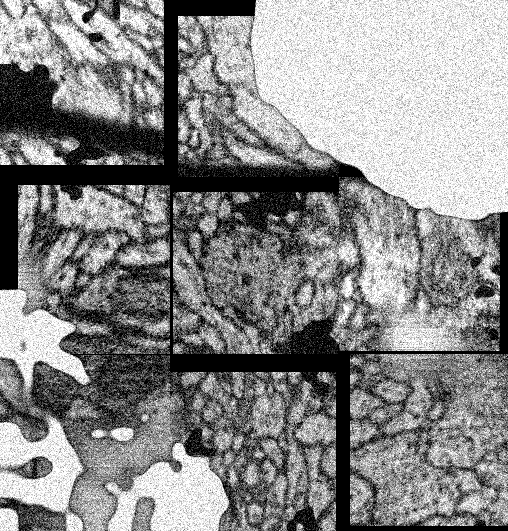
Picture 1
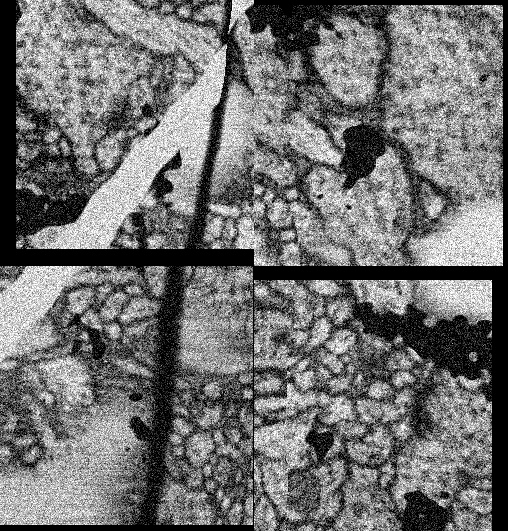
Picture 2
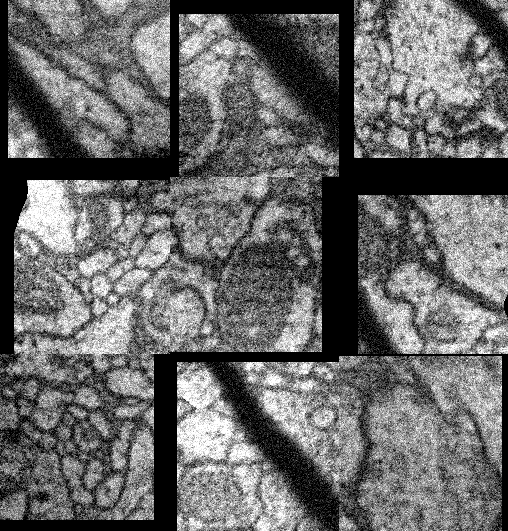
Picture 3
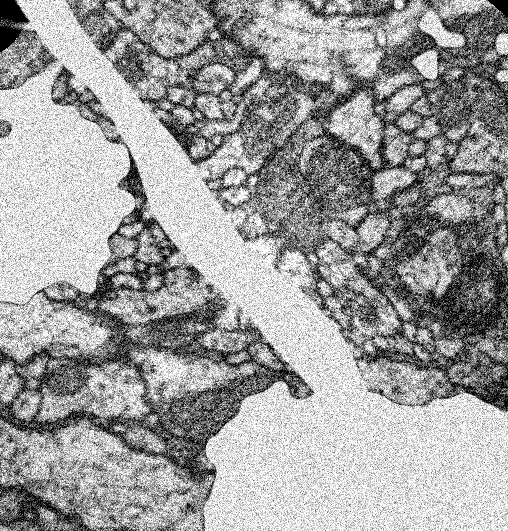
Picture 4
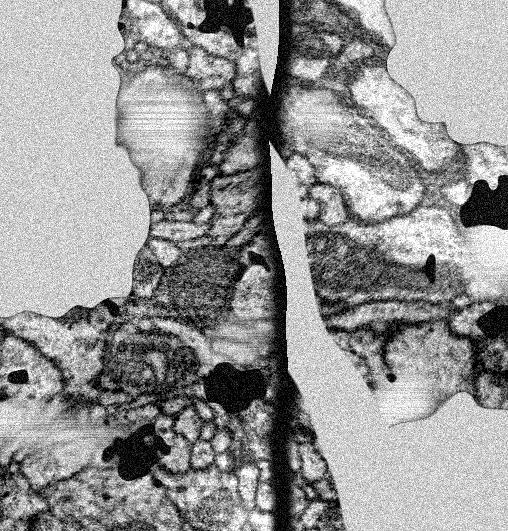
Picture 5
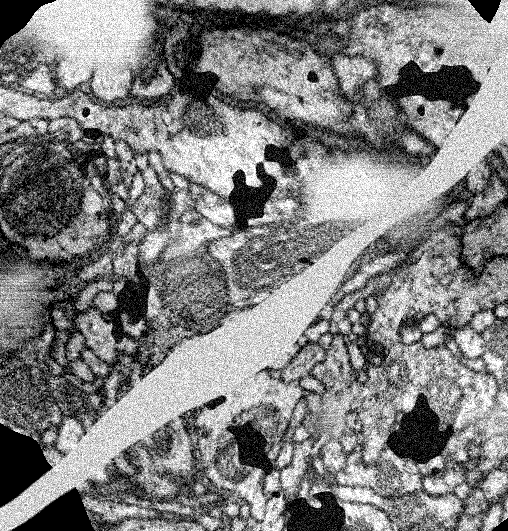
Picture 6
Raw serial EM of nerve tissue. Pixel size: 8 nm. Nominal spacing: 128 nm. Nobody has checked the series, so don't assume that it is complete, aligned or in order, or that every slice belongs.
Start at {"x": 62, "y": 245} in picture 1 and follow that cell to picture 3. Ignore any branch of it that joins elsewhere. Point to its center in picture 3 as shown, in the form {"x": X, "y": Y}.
{"x": 102, "y": 260}

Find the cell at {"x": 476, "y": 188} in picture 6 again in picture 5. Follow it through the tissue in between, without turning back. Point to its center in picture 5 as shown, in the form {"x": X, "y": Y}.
{"x": 484, "y": 288}

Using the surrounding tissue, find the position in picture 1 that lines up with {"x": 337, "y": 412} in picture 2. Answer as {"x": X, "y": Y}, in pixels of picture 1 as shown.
{"x": 369, "y": 402}

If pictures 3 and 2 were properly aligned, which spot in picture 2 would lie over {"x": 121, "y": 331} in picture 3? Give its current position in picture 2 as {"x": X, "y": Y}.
{"x": 123, "y": 356}

